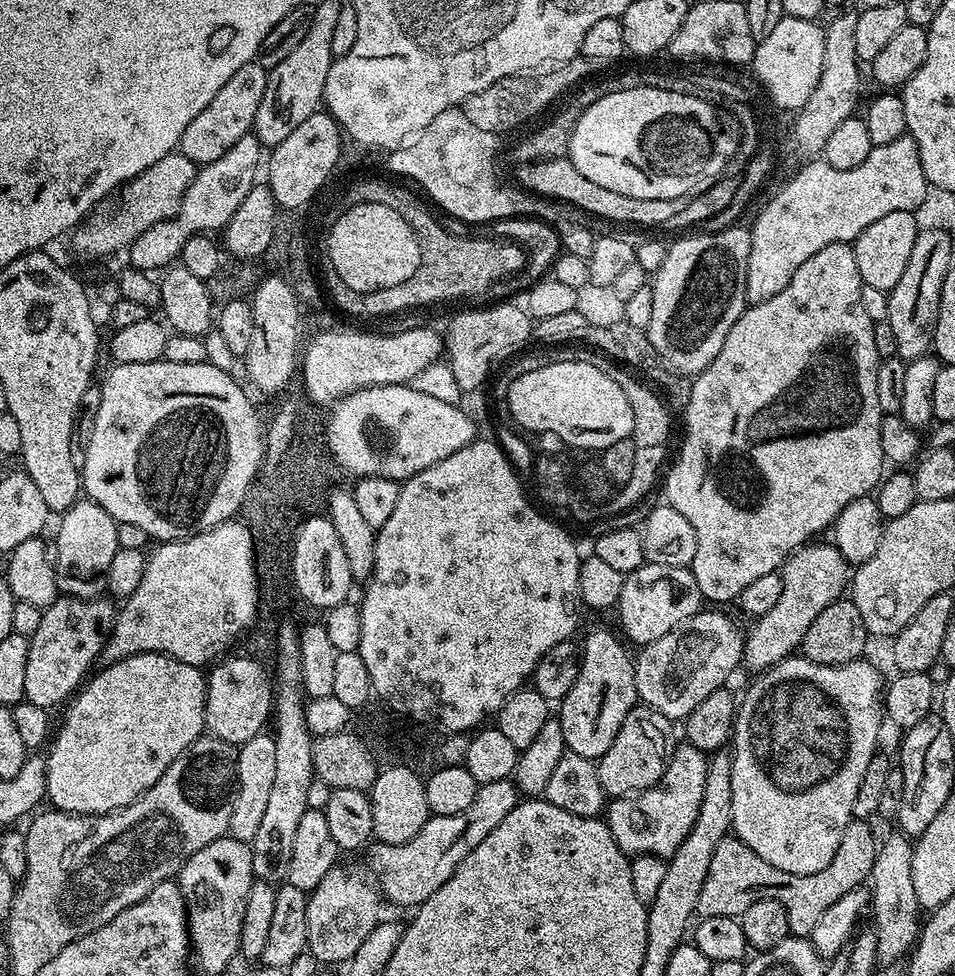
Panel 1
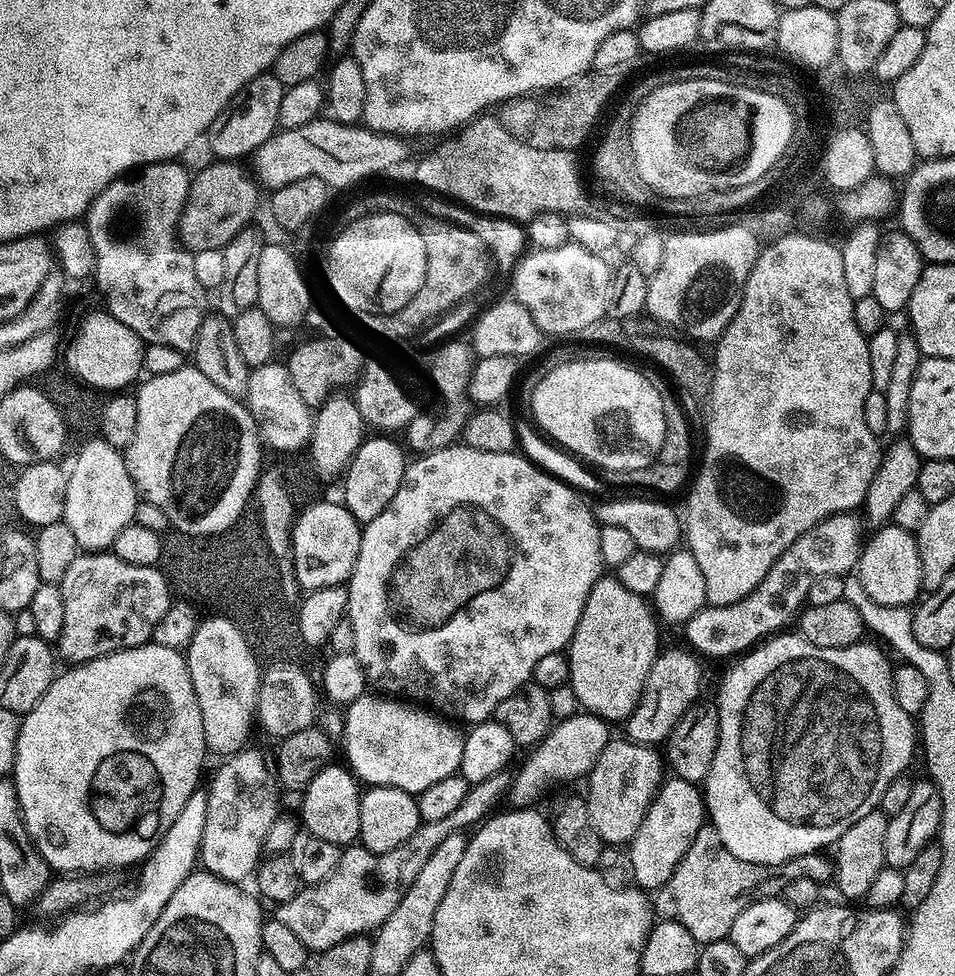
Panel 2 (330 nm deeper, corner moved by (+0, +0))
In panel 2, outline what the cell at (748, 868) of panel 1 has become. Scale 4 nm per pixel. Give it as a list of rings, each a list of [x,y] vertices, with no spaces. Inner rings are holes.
[[[705,826],[698,830],[698,834],[694,834],[694,842],[690,842],[690,850],[686,850],[686,854],[682,854],[682,862],[678,862],[674,874],[670,874],[670,878],[666,878],[666,882],[661,888],[655,889],[654,912],[660,920],[673,920],[686,926],[686,930],[690,930],[690,934],[694,934],[696,943],[703,946],[710,942],[727,940],[730,926],[734,926],[734,918],[738,918],[738,914],[742,914],[742,910],[746,910],[746,906],[759,900],[779,897],[783,893],[786,882],[803,876],[821,882],[831,881],[834,876],[833,861],[829,857],[827,860],[824,854],[811,852],[805,856],[788,860],[785,864],[742,862],[738,858],[734,858],[734,854],[730,854],[730,850],[726,850],[722,838],[718,838],[716,828]]]

